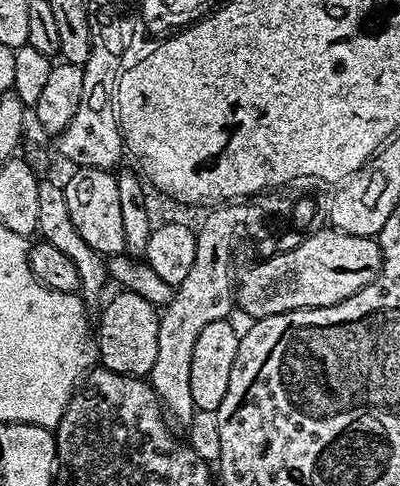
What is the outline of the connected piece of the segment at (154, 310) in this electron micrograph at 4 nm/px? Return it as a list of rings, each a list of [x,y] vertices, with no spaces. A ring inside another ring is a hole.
[[[125,289],[119,290],[119,292],[119,295],[114,295],[107,301],[102,316],[96,319],[96,350],[101,366],[108,368],[109,371],[125,375],[149,376],[152,364],[156,362],[156,340],[160,333],[159,308],[144,301],[144,297],[140,297],[140,293],[132,293]]]

